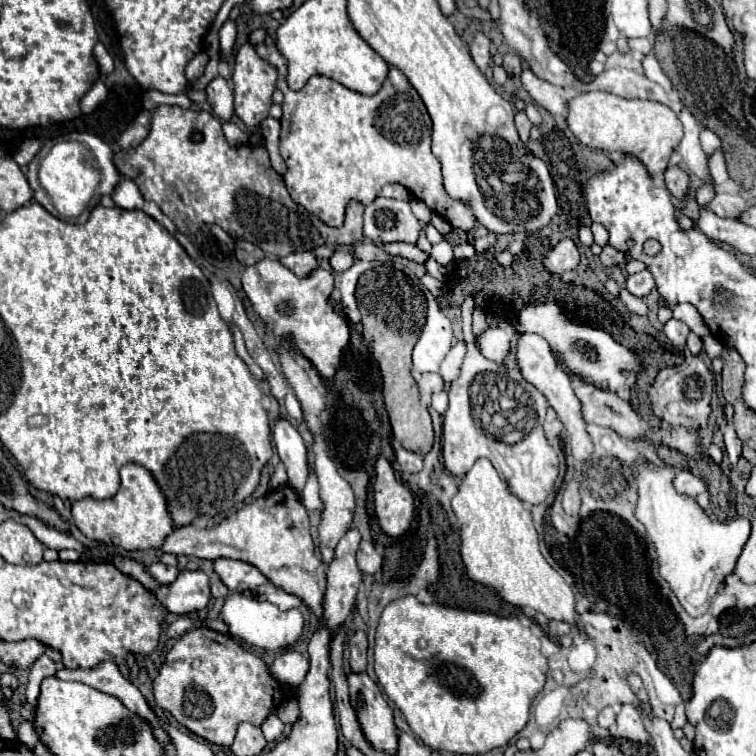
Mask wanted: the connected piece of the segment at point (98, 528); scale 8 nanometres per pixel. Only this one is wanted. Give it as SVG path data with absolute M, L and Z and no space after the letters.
M125 464L121 468L121 488L111 500L93 500L83 498L73 502L71 508L73 524L91 540L105 542L109 546L117 546L121 550L147 550L161 548L163 540L173 532L171 516L167 514L165 498L151 478L149 470L137 464Z

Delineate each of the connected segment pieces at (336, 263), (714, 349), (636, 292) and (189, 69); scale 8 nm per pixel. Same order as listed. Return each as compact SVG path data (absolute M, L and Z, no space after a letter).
M335 250L333 256L329 258L329 264L335 272L343 272L343 270L349 270L353 266L353 256L349 252L343 252L343 250Z
M707 334L707 336L703 338L703 348L707 350L707 356L709 356L709 358L715 358L715 356L721 354L721 342L719 342L713 334Z
M643 270L639 274L631 274L627 276L627 290L633 294L633 296L647 296L651 290L655 288L655 280L651 276L649 270Z
M205 52L198 53L185 67L185 75L187 80L197 80L203 74L208 60L209 58Z

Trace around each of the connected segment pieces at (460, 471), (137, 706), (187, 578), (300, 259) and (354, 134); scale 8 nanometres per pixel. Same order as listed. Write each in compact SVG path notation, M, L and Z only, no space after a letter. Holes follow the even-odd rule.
M467 296L461 305L461 318L463 321L463 335L467 345L467 356L463 360L461 366L461 374L457 380L451 382L449 388L449 408L443 414L443 460L445 460L445 468L453 474L453 476L463 476L477 458L485 456L493 462L495 470L499 472L499 476L511 486L511 490L529 504L541 504L547 494L553 488L553 482L557 478L557 468L559 468L559 460L555 450L549 446L543 428L539 422L535 422L535 430L531 430L521 442L517 444L505 444L497 438L487 438L487 434L483 434L483 430L479 430L479 426L473 422L471 412L469 412L469 386L471 386L471 378L475 378L475 374L483 374L483 370L487 370L487 358L479 354L475 338L472 335L472 313L475 309L473 296Z
M103 662L103 664L99 664L95 668L89 668L89 670L81 670L81 668L57 670L57 678L61 678L61 680L77 680L77 682L83 682L87 686L93 686L93 688L105 692L105 694L111 694L111 696L119 698L131 712L135 712L139 718L143 718L145 722L151 724L153 736L163 746L171 744L169 732L159 724L155 712L149 708L143 694L137 690L137 686L133 686L129 680L125 680L119 674L117 666L113 662Z
M183 570L173 584L153 592L171 614L189 614L203 610L211 600L209 576L203 570Z
M293 252L289 256L279 258L279 262L299 276L307 276L311 270L317 268L317 260L315 260L313 252Z
M261 42L255 46L255 50L263 60L271 62L279 70L277 88L285 94L283 116L281 116L283 130L281 130L279 148L281 148L281 156L287 164L285 184L287 184L291 198L297 204L307 208L307 212L315 214L319 220L323 220L329 226L343 226L345 210L351 200L357 200L367 206L377 198L377 194L381 192L381 188L385 184L399 182L415 198L423 200L429 210L433 210L435 214L445 218L453 228L467 230L467 232L473 228L475 218L473 218L471 210L467 210L467 206L463 206L461 202L455 202L443 188L441 166L439 166L439 160L431 152L431 118L429 118L419 94L407 82L403 72L399 72L397 68L391 68L383 88L375 96L355 94L353 90L345 88L343 84L339 84L327 76L311 76L307 86L295 92L287 86L285 80L288 70L287 60L277 50L277 46ZM385 104L387 104L385 116L383 116L385 120L381 120L379 114Z

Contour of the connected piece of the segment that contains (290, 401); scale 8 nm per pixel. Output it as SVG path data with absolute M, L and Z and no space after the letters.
M289 392L289 394L285 396L285 410L287 410L287 414L289 414L291 418L297 418L297 420L303 418L303 414L301 414L301 406L299 406L299 400L295 398L293 392Z

